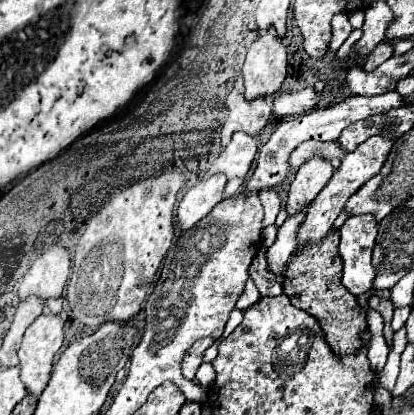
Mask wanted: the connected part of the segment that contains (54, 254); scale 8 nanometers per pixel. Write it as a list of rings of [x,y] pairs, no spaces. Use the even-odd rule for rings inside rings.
[[[52,245],[24,275],[20,283],[20,297],[40,295],[42,299],[60,297],[70,275],[70,255],[62,245]]]

